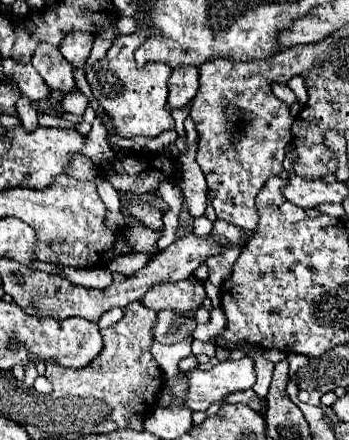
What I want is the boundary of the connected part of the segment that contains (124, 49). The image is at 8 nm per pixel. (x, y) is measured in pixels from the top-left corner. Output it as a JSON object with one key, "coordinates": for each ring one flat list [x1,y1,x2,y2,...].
{"coordinates":[[141,27,131,35,117,37,113,47,109,49,109,55,105,55,87,71,87,83,93,91,93,97,109,115,115,135,123,139,157,137,175,125,171,113,165,111,167,79,171,75,171,67,163,63,151,62,147,63,143,69,139,69,133,59,135,49,145,41,147,35,149,35,149,29]]}

